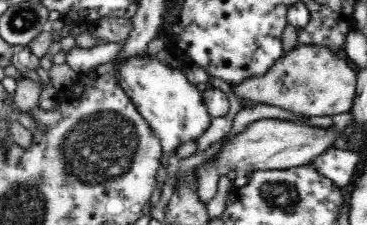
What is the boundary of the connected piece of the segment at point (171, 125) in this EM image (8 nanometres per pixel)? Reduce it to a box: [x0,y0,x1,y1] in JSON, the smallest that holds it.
[117,53,211,151]

